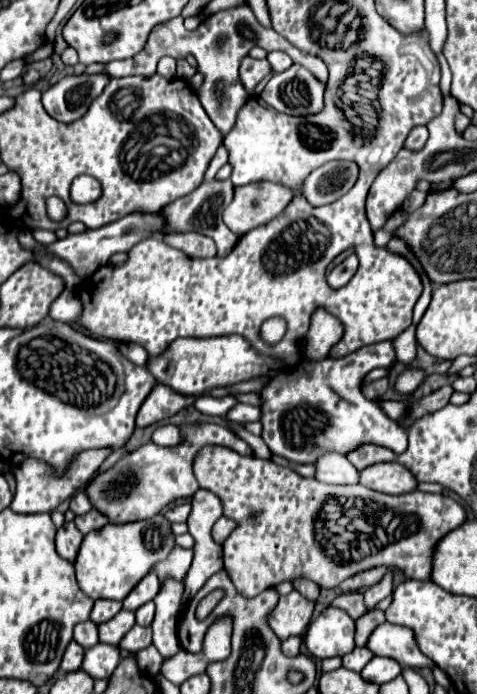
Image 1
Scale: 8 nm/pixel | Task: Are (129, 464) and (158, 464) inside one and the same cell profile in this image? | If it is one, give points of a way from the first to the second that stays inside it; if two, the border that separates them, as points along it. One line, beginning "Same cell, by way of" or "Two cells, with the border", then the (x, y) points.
Same cell, by way of (137, 469)

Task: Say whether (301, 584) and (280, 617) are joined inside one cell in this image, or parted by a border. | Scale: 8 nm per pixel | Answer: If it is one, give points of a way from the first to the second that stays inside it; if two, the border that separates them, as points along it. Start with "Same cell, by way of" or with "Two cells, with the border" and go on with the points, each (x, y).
Two cells, with the border (294, 590), (298, 591), (298, 593), (300, 593), (300, 595), (303, 595), (309, 602), (315, 602)

